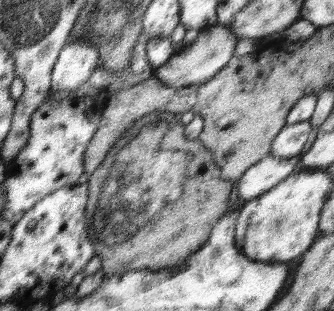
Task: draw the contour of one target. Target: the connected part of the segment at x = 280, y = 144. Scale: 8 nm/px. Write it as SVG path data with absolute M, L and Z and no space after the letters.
M310 120L287 125L275 138L270 154L279 159L300 155L308 136L310 136Z

